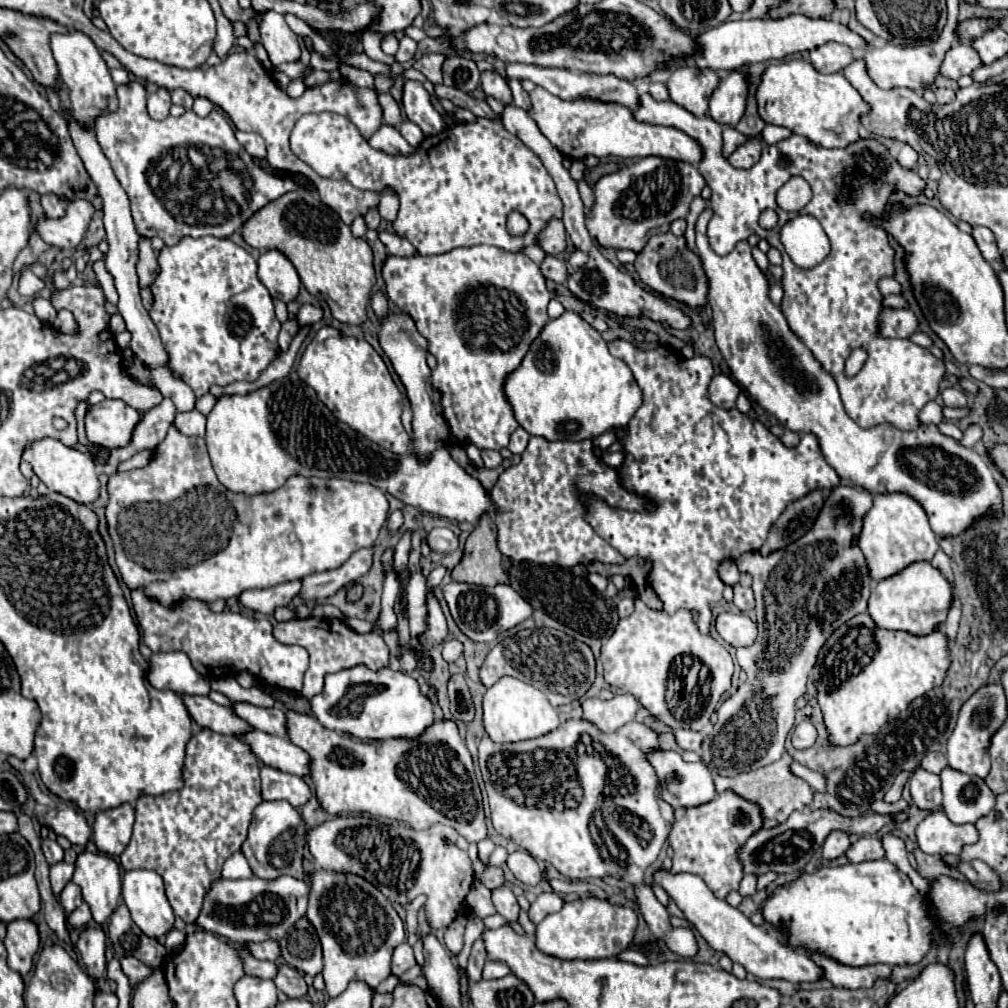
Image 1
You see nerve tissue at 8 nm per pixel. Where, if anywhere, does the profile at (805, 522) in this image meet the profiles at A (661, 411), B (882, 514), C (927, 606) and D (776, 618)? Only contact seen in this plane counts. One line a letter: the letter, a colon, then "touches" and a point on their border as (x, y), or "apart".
A: touches (785, 508)
B: apart
C: apart
D: touches (798, 537)

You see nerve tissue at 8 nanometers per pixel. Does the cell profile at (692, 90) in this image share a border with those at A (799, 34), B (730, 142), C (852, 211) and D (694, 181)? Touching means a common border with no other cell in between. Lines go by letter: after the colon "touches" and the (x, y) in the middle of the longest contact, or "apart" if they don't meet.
A: touches (704, 67)
B: apart
C: touches (686, 109)
D: apart

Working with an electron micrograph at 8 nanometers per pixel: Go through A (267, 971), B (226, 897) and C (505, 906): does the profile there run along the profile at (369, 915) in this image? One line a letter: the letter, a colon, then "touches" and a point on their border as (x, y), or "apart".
A: apart
B: touches (308, 898)
C: apart

